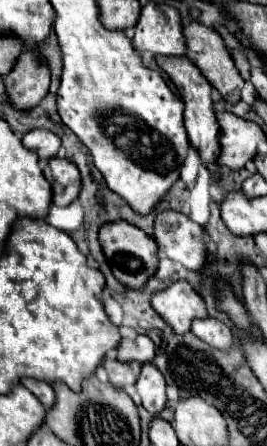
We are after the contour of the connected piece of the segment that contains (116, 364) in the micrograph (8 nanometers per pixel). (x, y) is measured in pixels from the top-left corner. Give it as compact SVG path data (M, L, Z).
M106 359L104 369L110 377L110 383L114 387L122 389L126 385L136 385L142 365L138 365L138 363L120 363L118 359Z

